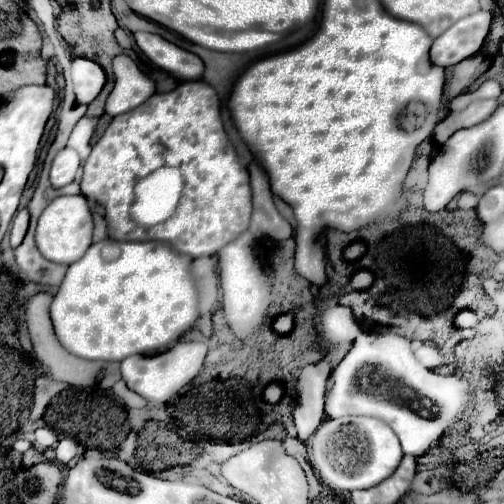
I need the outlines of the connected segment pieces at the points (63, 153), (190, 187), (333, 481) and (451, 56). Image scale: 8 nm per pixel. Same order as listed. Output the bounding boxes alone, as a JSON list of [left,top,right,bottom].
[[50,148,80,188],[80,80,252,258],[306,416,404,492],[430,12,492,68]]

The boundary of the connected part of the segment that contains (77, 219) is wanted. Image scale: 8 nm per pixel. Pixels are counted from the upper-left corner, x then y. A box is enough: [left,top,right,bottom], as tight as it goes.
[36,194,94,266]

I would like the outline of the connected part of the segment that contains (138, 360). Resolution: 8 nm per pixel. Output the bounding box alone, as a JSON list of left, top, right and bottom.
[120,342,208,404]

